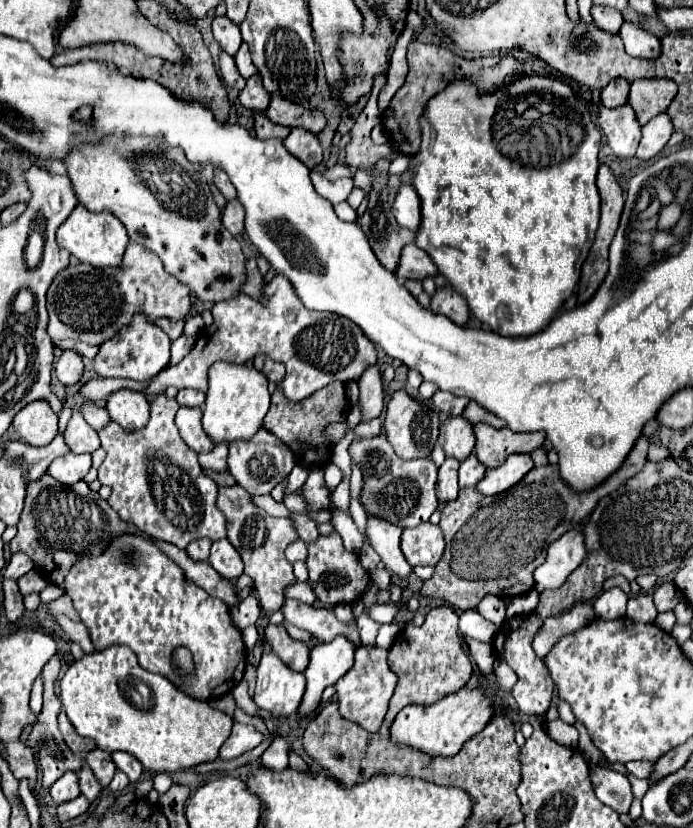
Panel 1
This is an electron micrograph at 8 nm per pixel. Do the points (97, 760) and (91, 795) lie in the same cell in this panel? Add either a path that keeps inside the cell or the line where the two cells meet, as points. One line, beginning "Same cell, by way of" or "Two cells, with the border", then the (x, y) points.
Two cells, with the border (85, 764), (88, 764), (88, 767), (90, 767), (92, 773), (94, 773), (96, 779), (98, 779), (100, 785), (102, 785), (103, 788)

